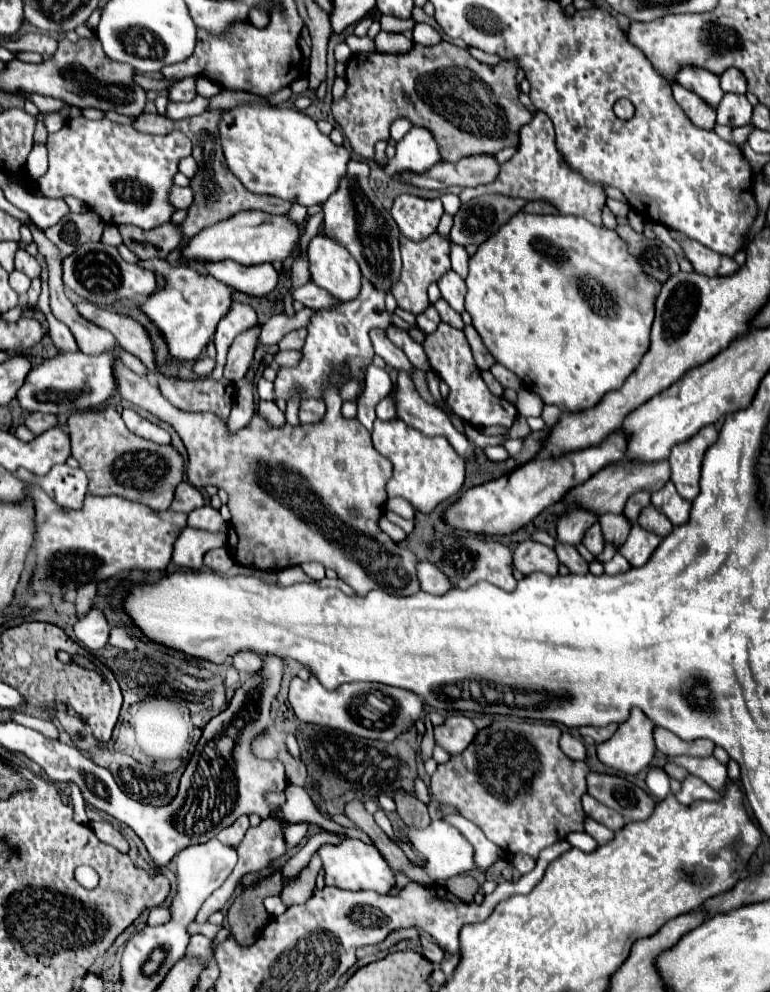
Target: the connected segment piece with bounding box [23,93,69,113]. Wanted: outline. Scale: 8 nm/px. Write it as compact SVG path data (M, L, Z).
M23 93L23 95L29 97L37 105L37 109L43 111L43 113L59 113L61 109L69 107L67 103L63 103L63 101L55 99L55 97L43 97L43 95L31 95L31 93Z

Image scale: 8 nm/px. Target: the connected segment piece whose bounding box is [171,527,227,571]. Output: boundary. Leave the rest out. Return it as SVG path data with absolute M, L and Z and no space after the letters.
M185 529L175 545L173 545L173 557L171 563L181 569L199 571L203 569L203 557L209 549L223 547L227 537L221 537L221 533L205 533L201 529Z

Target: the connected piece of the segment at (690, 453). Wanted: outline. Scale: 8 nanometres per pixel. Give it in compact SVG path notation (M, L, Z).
M707 425L697 435L693 435L683 443L677 443L671 449L671 455L667 459L671 467L671 481L675 483L677 493L683 499L693 501L697 497L703 453L715 439L717 439L717 429L713 425Z

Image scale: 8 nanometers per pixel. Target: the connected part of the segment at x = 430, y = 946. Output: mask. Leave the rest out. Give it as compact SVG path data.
M421 937L421 947L423 947L423 955L425 955L429 961L433 961L433 963L443 961L443 951L441 951L441 947L439 947L437 943L433 943L431 939Z

